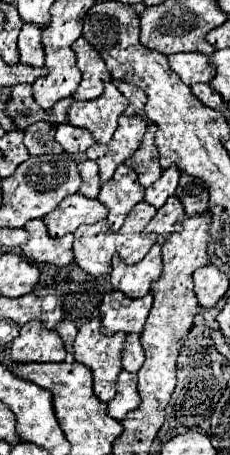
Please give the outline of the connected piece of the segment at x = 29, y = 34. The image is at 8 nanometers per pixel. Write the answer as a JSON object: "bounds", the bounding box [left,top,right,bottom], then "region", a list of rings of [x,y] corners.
{"bounds":[18,23,44,67],"region":[[[24,23],[20,29],[18,37],[18,53],[20,53],[20,63],[32,65],[32,67],[44,67],[44,49],[40,41],[42,27]]]}

